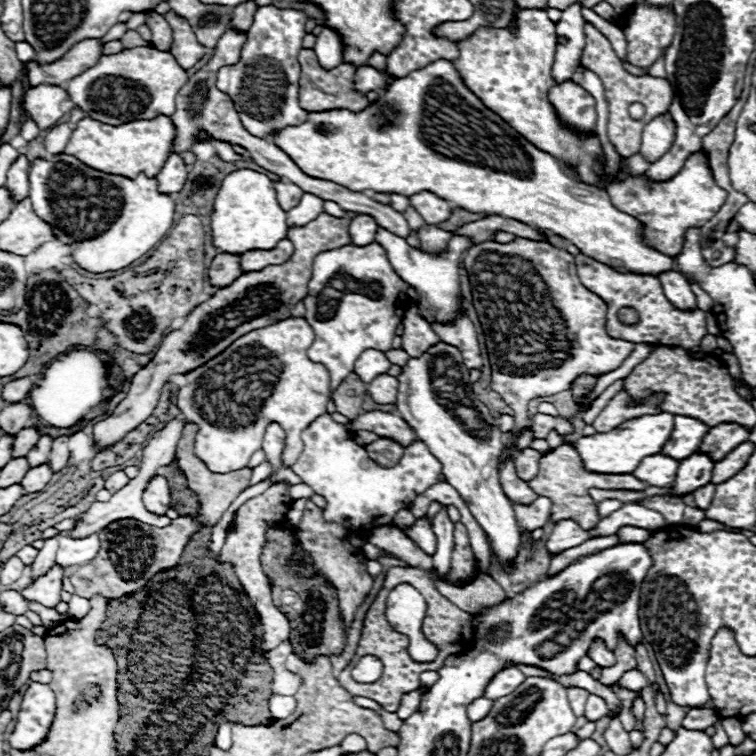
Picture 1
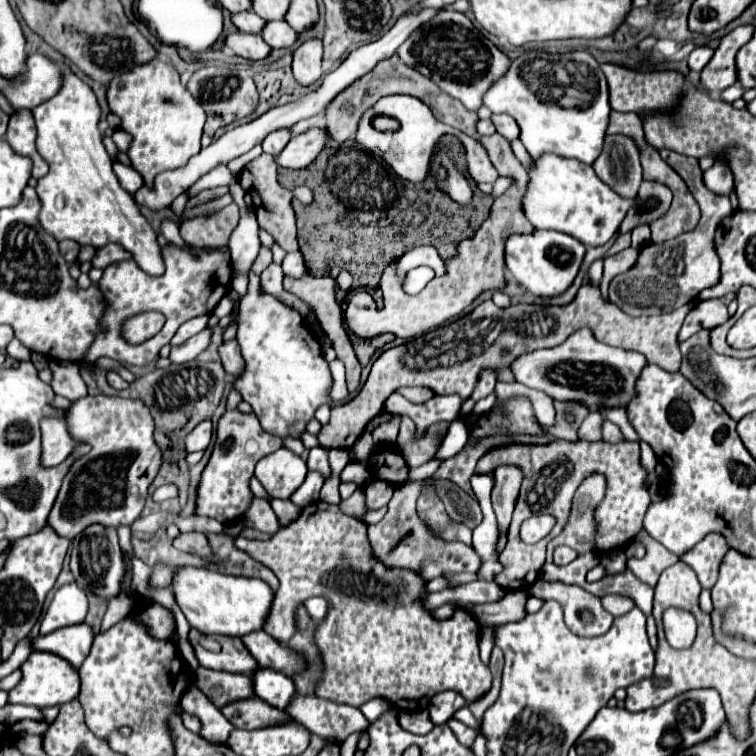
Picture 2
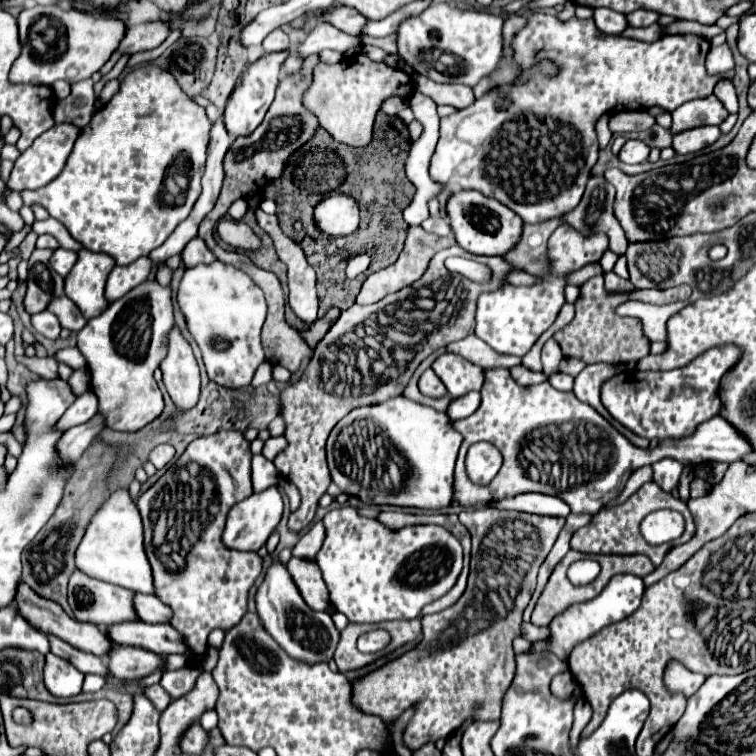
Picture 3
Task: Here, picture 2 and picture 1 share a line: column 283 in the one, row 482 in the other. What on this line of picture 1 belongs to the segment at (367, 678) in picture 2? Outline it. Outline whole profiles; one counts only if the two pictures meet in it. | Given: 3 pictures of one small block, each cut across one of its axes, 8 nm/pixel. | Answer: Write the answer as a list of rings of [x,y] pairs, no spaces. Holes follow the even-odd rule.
[[[566,444],[550,450],[548,454],[544,454],[540,458],[540,470],[538,470],[536,478],[530,480],[528,484],[538,496],[546,496],[552,502],[552,512],[550,512],[552,520],[572,518],[584,530],[590,530],[600,522],[596,504],[588,496],[588,488],[602,488],[602,490],[644,490],[646,488],[646,484],[642,480],[636,480],[636,476],[632,476],[632,474],[610,476],[610,474],[592,474],[592,472],[584,470],[584,464],[582,464],[578,452]]]

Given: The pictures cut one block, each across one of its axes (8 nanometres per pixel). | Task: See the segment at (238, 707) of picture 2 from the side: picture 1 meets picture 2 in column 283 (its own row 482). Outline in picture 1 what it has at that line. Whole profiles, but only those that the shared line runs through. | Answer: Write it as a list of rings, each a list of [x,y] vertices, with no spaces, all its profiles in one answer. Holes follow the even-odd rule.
[[[750,440],[742,442],[738,448],[734,448],[724,460],[714,464],[714,472],[712,472],[710,482],[712,484],[720,484],[738,474],[746,466],[752,450],[754,450],[754,444]]]

